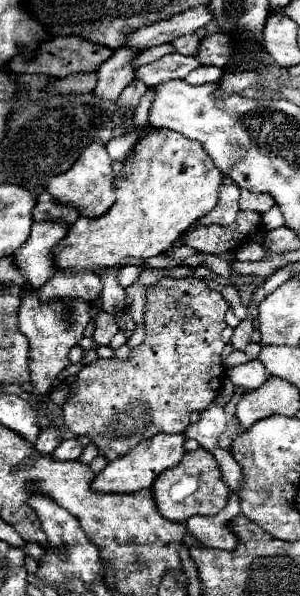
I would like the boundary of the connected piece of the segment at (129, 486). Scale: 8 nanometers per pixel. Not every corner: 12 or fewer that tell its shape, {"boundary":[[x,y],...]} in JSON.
{"boundary":[[158,433],[110,461],[98,493],[136,493],[184,457],[184,433]]}

